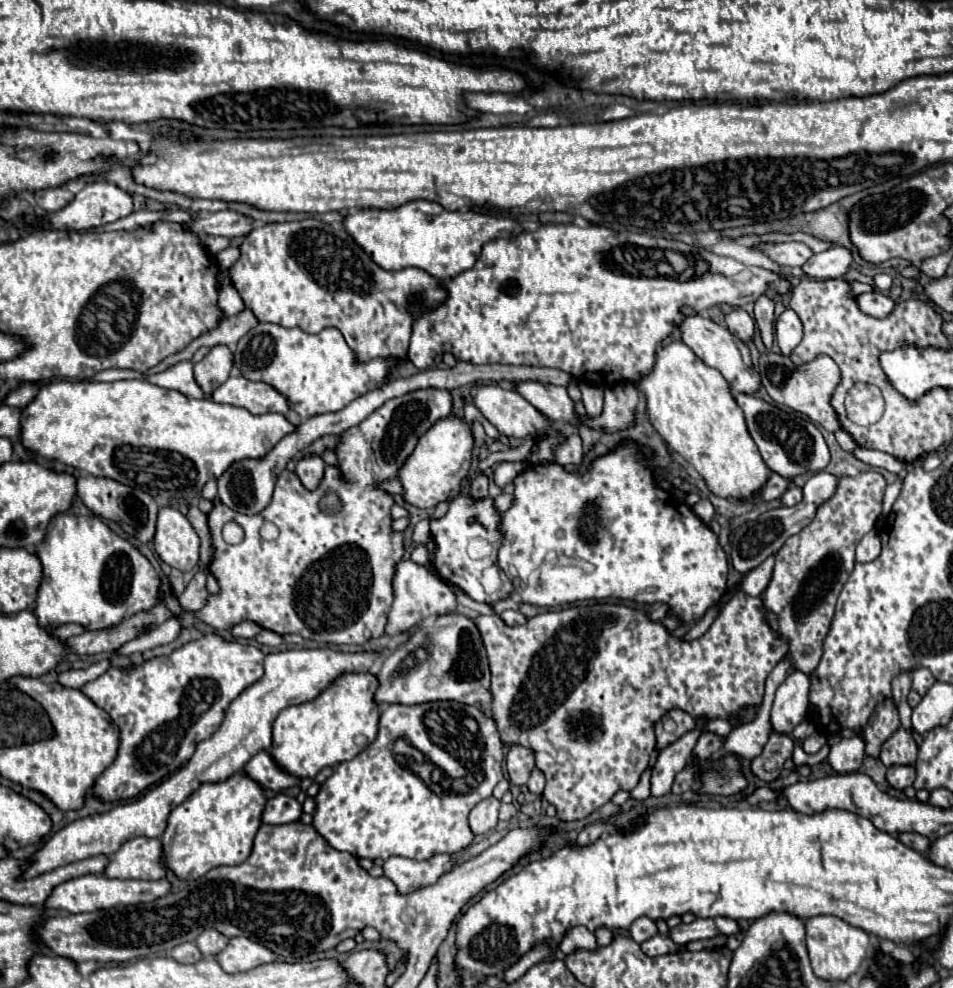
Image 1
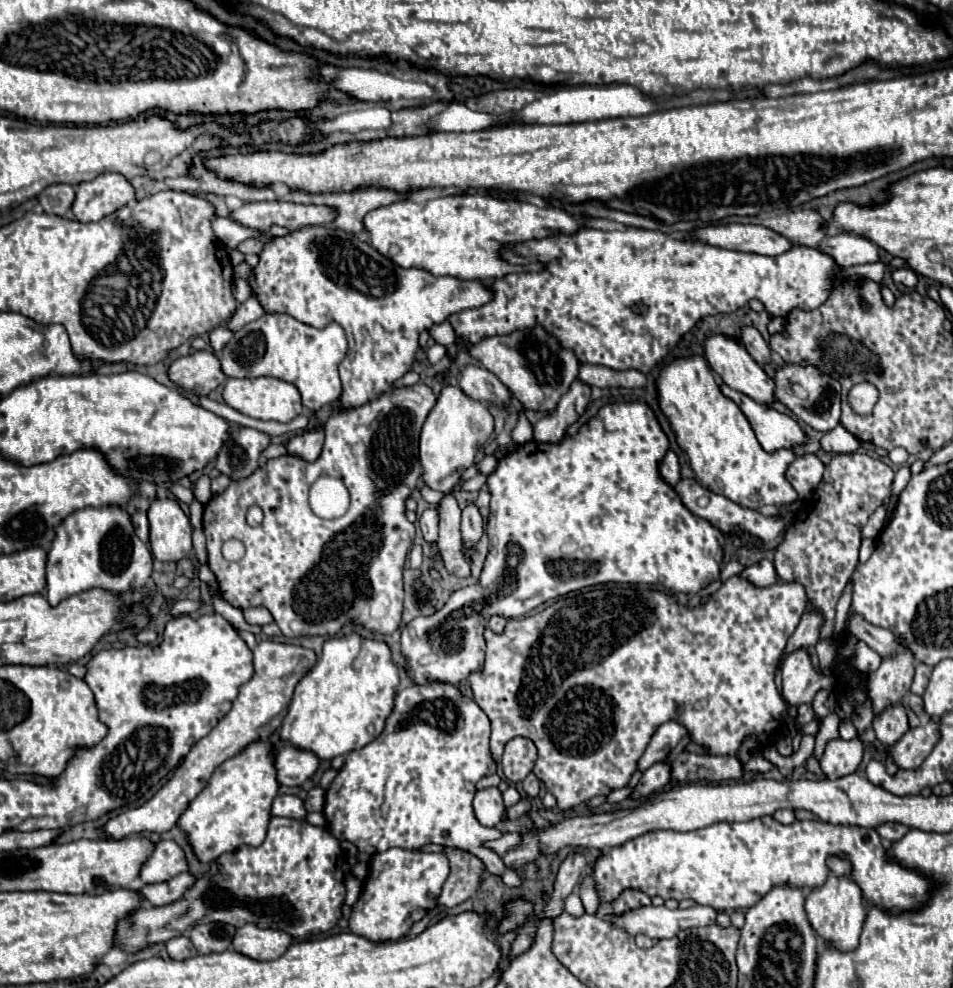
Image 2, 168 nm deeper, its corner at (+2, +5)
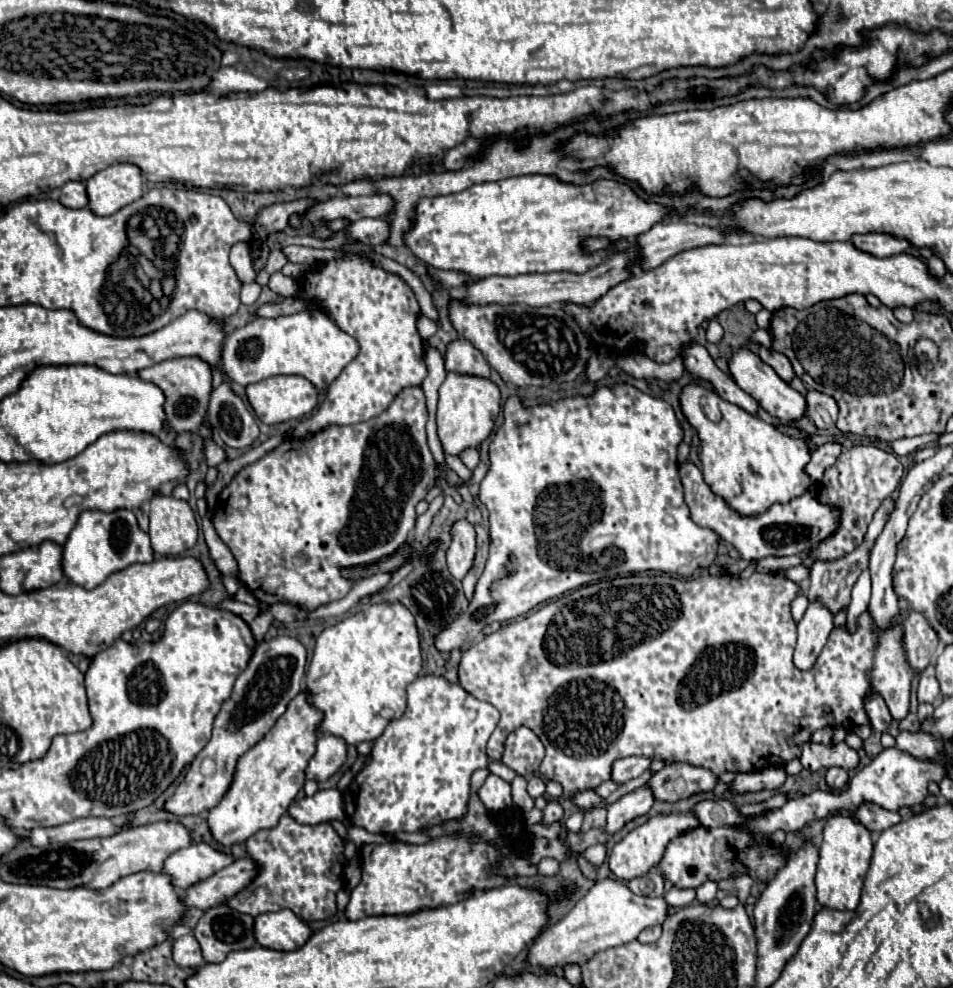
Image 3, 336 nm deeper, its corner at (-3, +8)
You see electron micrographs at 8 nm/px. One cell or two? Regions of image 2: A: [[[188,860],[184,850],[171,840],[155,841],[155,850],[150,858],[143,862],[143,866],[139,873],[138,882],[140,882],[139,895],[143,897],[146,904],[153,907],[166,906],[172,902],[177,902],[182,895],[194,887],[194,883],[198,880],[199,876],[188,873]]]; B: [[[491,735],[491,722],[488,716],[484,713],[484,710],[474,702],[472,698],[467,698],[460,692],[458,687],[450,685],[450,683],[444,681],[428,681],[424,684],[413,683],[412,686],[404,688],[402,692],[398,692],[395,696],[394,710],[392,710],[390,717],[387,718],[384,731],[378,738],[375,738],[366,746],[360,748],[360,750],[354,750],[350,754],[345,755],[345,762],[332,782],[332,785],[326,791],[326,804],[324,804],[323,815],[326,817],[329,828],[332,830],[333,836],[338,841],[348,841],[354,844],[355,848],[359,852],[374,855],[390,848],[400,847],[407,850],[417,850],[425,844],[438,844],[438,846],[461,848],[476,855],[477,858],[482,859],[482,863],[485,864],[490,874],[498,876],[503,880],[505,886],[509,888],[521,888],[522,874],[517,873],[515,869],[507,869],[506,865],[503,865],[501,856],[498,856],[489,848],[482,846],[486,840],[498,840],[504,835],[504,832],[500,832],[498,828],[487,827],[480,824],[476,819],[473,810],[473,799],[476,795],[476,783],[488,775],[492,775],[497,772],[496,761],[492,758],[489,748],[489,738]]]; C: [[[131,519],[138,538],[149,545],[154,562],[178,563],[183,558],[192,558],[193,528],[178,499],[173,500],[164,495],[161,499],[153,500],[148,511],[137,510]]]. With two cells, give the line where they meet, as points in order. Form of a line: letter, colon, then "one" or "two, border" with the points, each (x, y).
A: two, border (187, 872), (175, 875), (167, 881), (142, 885)
B: one
C: two, border (147, 511), (148, 527), (148, 543)

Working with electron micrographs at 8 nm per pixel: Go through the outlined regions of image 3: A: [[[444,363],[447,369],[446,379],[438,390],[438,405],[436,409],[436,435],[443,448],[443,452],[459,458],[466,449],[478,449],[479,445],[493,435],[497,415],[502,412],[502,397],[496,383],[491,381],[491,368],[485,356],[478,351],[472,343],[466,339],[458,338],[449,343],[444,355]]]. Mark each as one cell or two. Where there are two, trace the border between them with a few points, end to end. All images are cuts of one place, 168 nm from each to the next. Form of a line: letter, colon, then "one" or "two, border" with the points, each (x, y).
A: two, border (448, 372), (452, 371), (488, 379)

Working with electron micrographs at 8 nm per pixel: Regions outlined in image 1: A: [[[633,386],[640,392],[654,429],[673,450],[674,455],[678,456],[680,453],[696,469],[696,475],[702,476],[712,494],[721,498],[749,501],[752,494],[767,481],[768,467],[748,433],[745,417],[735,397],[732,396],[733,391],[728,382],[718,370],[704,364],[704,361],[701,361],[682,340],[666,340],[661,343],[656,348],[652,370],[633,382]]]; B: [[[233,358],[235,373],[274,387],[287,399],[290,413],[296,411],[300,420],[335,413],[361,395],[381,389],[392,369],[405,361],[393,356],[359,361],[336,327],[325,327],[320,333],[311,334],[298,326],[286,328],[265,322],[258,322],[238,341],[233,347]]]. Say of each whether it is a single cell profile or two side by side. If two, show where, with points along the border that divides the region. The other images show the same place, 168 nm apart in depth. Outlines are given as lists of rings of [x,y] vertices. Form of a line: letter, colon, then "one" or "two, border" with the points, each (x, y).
A: one
B: one

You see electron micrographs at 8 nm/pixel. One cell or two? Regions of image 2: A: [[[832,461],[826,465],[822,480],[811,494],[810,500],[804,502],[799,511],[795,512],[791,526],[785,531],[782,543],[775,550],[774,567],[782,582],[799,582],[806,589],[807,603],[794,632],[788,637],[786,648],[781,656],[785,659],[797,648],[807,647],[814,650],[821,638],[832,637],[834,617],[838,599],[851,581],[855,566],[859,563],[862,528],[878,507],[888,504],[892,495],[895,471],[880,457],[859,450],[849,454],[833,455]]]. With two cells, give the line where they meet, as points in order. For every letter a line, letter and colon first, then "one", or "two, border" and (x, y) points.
A: two, border (808, 602), (823, 617), (820, 638)

